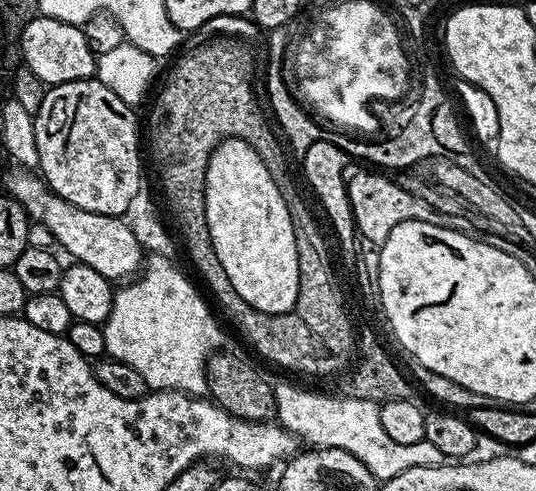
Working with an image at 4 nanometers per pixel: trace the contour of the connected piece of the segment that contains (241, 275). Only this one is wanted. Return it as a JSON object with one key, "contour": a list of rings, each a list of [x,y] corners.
{"contour":[[[224,139],[209,156],[205,170],[207,229],[235,293],[263,313],[287,315],[296,308],[299,297],[299,257],[291,213],[287,213],[281,187],[271,177],[262,152],[245,139]]]}

